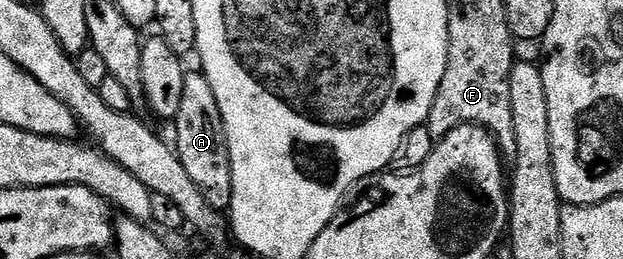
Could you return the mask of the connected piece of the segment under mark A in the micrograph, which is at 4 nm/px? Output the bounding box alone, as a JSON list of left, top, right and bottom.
[174,70,234,213]

